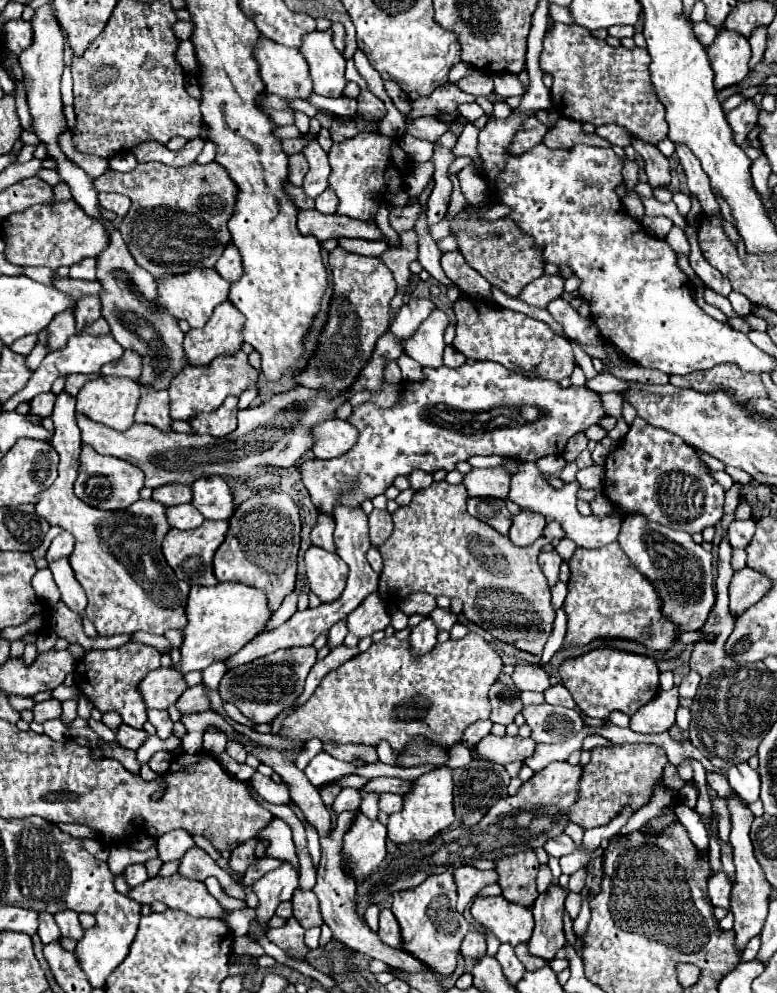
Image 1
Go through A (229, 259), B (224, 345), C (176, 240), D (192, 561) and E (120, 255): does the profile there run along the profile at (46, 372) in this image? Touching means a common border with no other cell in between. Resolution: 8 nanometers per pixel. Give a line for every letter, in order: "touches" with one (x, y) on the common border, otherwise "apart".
A: apart
B: apart
C: apart
D: apart
E: touches (116, 341)

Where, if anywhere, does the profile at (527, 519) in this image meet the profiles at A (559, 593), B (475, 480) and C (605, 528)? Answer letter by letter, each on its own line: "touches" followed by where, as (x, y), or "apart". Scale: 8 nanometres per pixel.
A: apart
B: apart
C: touches (535, 513)

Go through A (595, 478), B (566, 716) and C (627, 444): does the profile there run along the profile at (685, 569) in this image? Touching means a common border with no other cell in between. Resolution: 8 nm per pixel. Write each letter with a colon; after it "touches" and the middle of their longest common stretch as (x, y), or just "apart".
A: apart
B: apart
C: touches (658, 523)

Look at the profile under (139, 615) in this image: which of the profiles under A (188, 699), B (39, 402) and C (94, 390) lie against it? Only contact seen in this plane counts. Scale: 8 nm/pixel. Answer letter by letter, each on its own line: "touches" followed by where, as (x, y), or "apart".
A: apart
B: touches (53, 406)
C: touches (75, 405)

